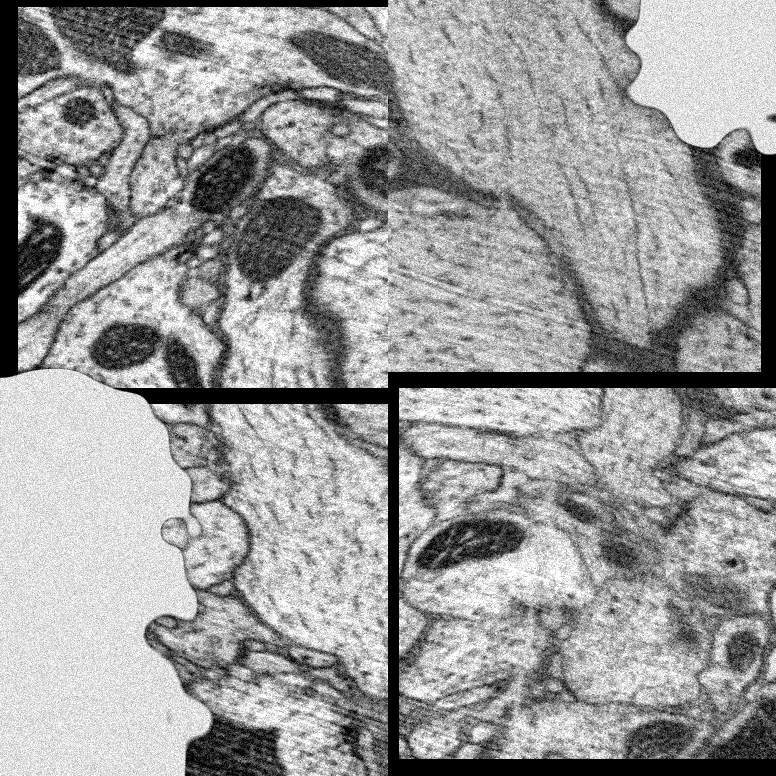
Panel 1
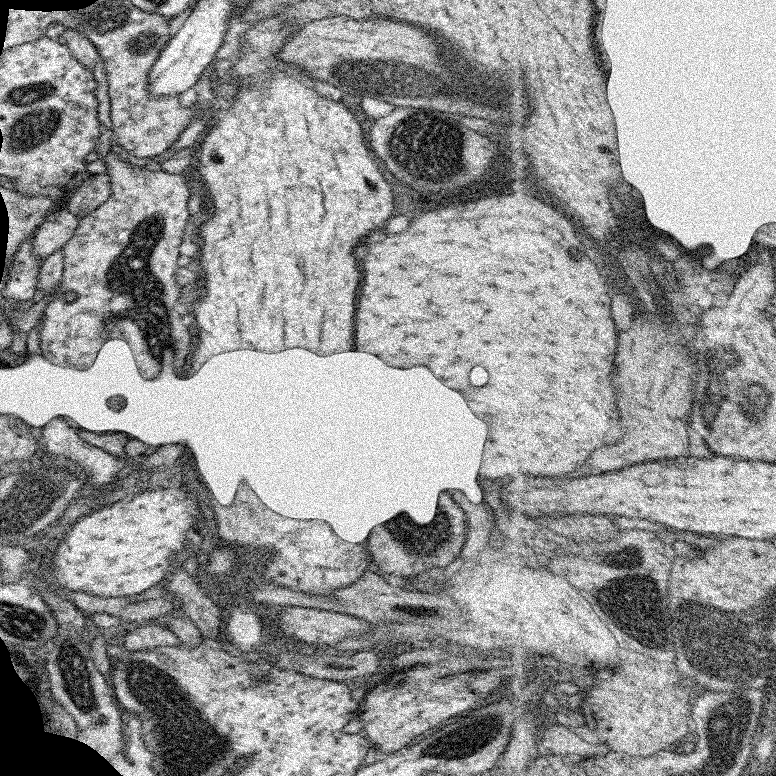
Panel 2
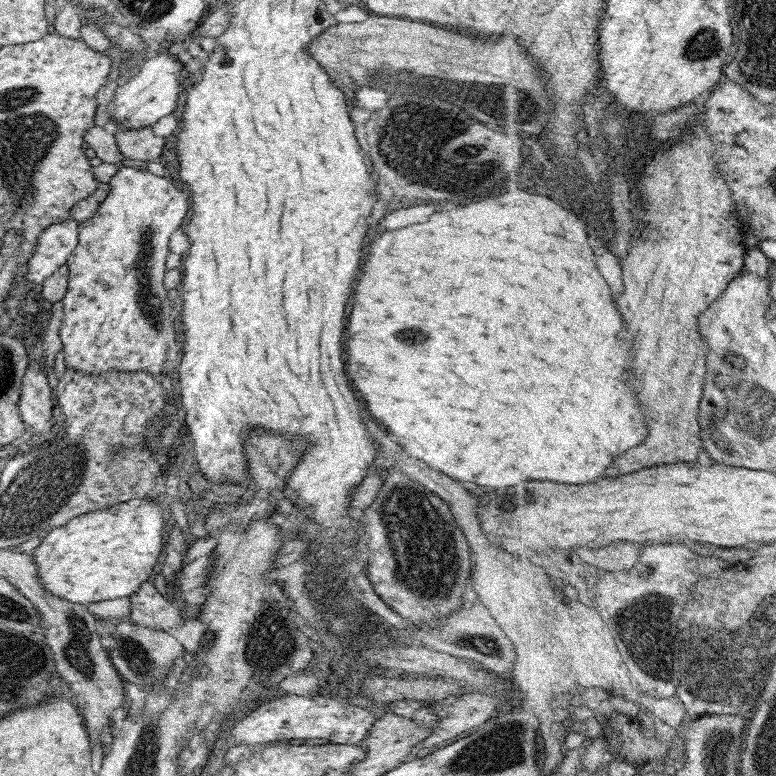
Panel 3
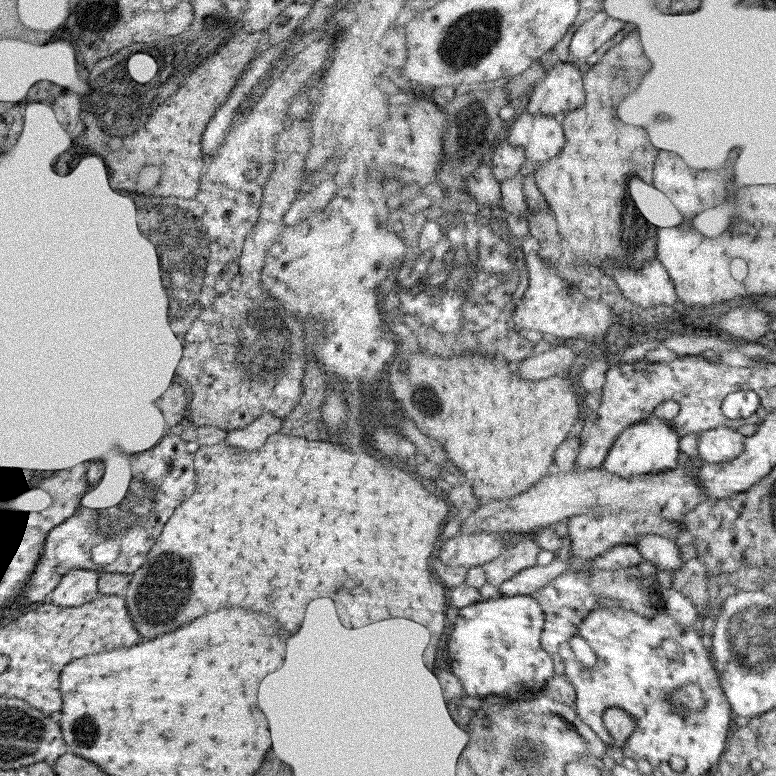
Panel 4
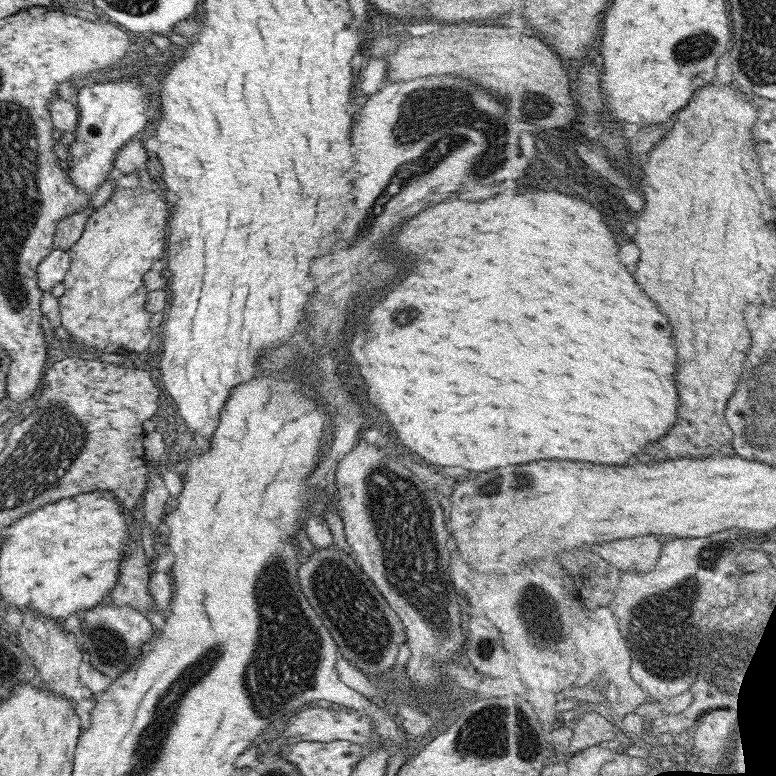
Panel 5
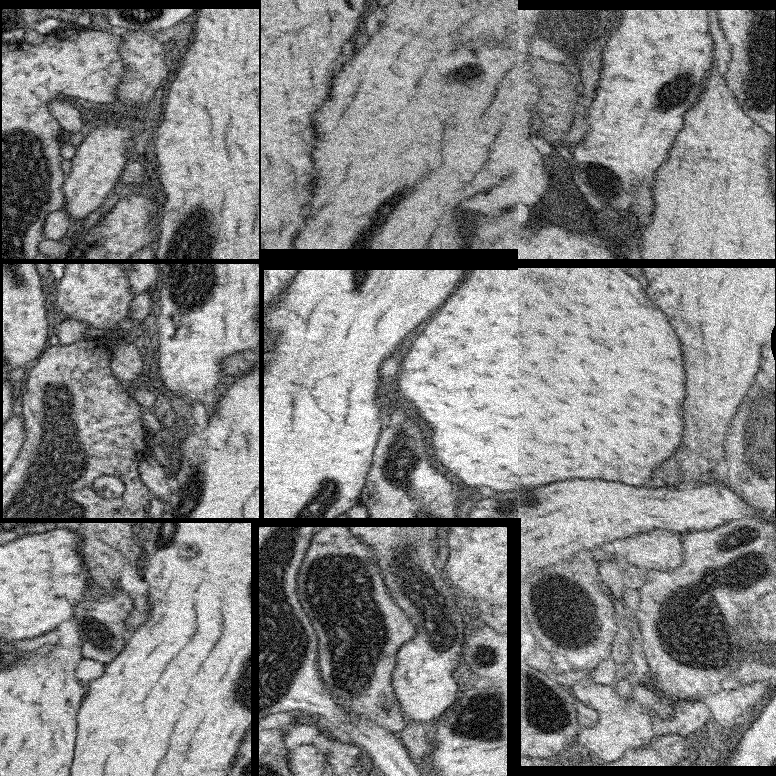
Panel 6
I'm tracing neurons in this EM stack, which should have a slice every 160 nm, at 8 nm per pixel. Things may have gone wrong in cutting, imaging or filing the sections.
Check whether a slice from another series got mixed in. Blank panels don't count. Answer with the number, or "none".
4

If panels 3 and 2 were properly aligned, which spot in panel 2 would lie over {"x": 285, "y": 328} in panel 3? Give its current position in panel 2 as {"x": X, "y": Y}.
{"x": 288, "y": 337}

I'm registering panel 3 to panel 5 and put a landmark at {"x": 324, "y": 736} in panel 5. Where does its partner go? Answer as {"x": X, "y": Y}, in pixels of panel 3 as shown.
{"x": 308, "y": 736}

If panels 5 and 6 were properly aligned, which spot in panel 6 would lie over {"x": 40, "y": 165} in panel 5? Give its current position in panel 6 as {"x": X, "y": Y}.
{"x": 52, "y": 169}

